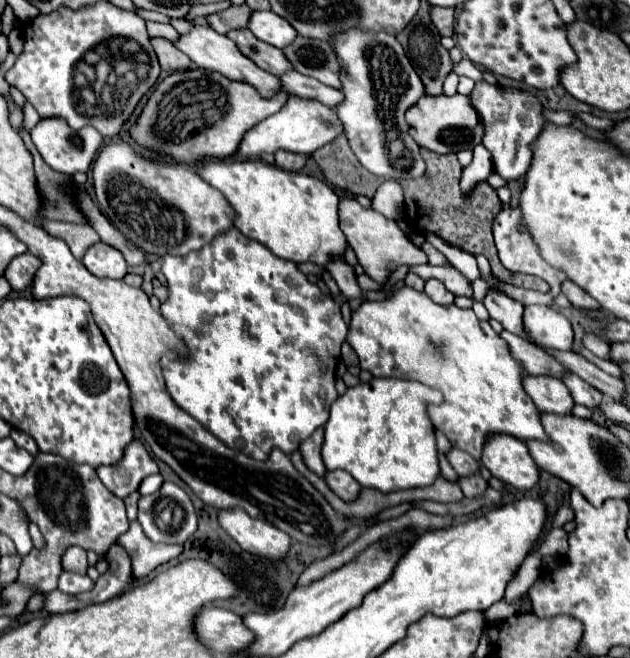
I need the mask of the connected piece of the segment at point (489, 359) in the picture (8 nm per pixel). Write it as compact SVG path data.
M403 286L385 300L379 302L363 300L361 306L351 312L351 324L345 340L359 356L361 370L371 372L375 378L417 380L431 388L441 390L443 402L441 406L429 406L427 410L429 420L449 438L453 448L469 452L475 460L481 458L485 438L495 432L511 434L519 440L531 438L545 440L539 410L529 400L521 384L525 370L521 368L521 364L517 364L517 360L511 358L509 348L505 346L501 336L489 326L489 322L479 320L471 308L463 310L455 304L439 306L431 302L431 298L425 292Z

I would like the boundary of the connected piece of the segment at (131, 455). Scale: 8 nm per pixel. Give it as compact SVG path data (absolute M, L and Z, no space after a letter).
M133 440L125 448L123 458L117 464L97 468L97 476L103 482L103 486L109 488L109 492L113 492L117 498L129 496L139 488L145 476L157 472L159 468L155 460L149 456L147 448L139 440Z

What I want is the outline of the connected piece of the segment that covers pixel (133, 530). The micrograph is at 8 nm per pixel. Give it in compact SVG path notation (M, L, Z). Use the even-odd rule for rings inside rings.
M137 522L129 524L129 530L117 538L117 544L129 554L133 562L133 578L145 578L149 572L161 564L177 558L183 552L183 546L177 544L153 544L141 530Z

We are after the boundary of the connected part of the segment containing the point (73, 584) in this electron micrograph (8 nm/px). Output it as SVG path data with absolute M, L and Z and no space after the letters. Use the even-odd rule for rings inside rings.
M61 572L59 576L59 590L65 594L79 594L79 592L87 592L93 588L93 580L89 576L81 576L75 572Z

